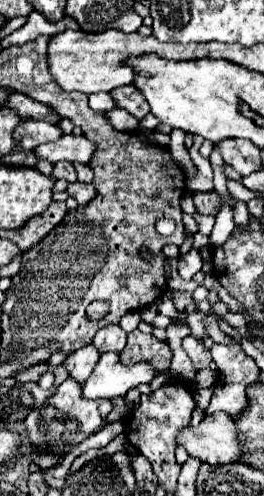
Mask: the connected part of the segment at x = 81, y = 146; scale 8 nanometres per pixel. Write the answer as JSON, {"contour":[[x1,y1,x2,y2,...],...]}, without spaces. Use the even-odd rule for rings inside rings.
{"contour":[[64,135,58,141,40,145,36,149,38,157,50,161,50,163,58,163,58,161,72,161,72,163,90,163,92,155,96,151,96,145,92,141,88,141,84,135,82,137,74,137,74,135]]}

